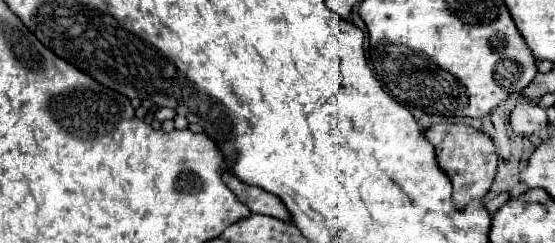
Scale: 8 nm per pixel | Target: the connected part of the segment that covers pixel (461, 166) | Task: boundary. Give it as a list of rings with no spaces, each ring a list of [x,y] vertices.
[[[435,124],[425,132],[425,138],[435,146],[437,162],[453,182],[453,204],[463,210],[471,200],[481,200],[495,178],[497,152],[491,138],[467,124]]]

